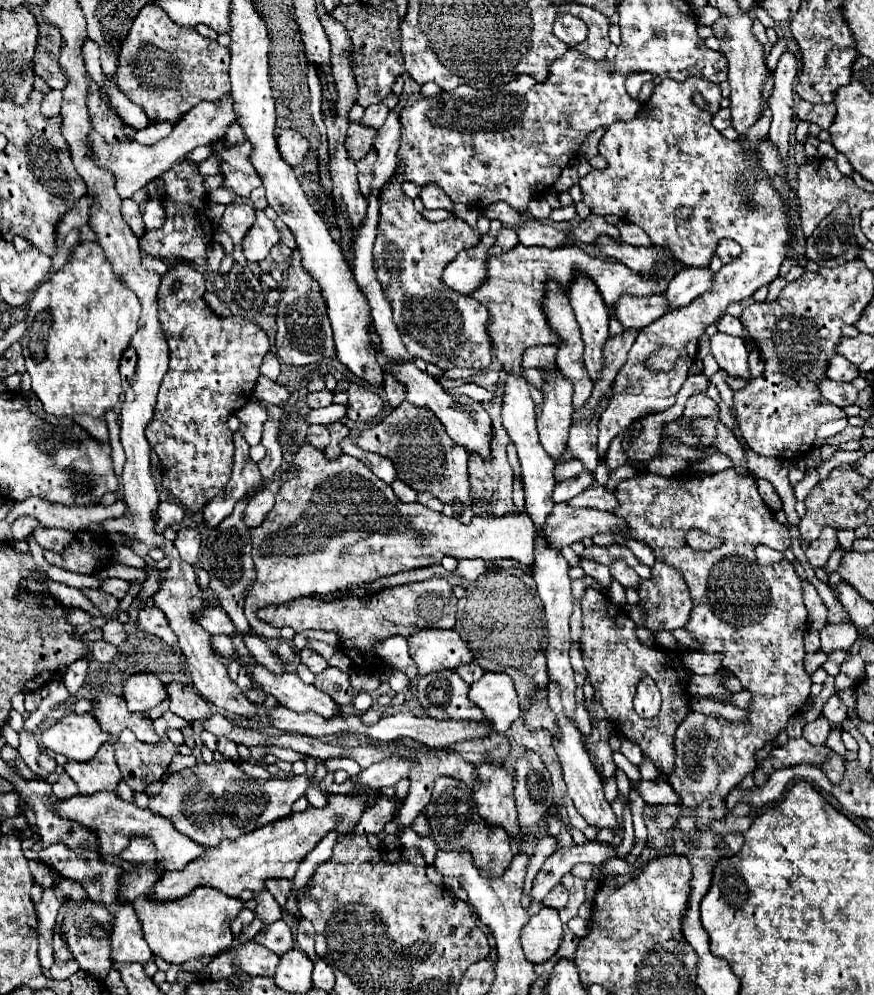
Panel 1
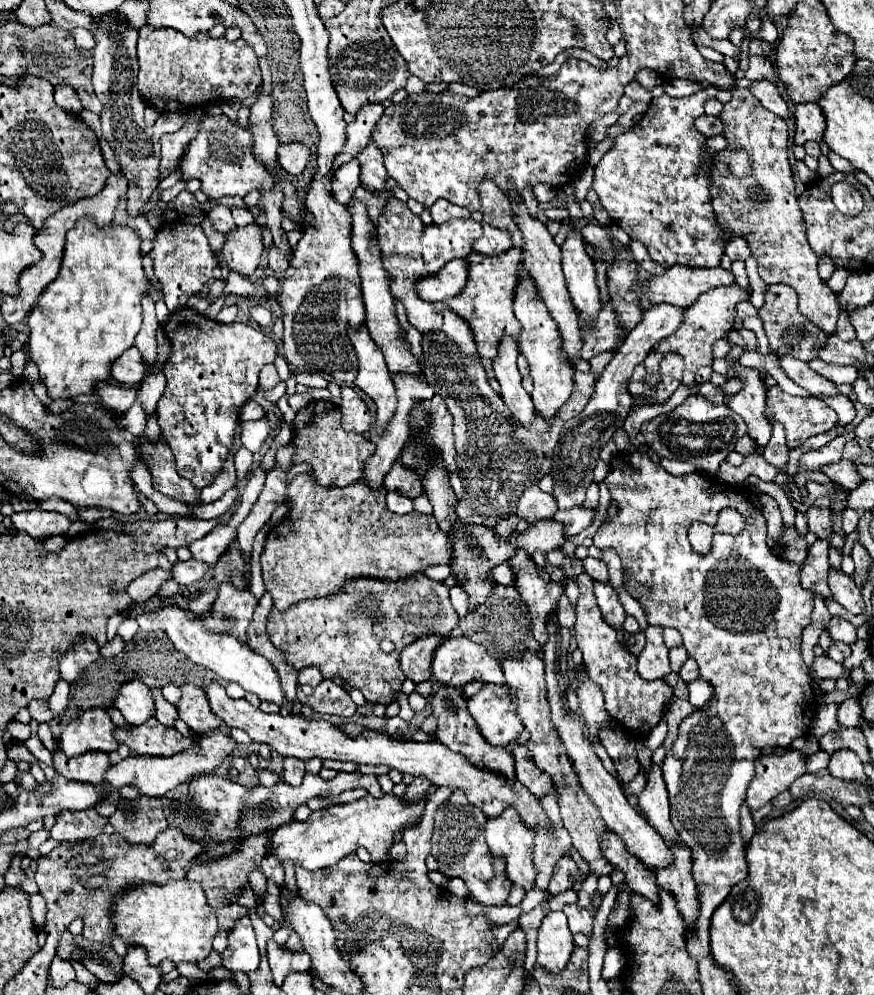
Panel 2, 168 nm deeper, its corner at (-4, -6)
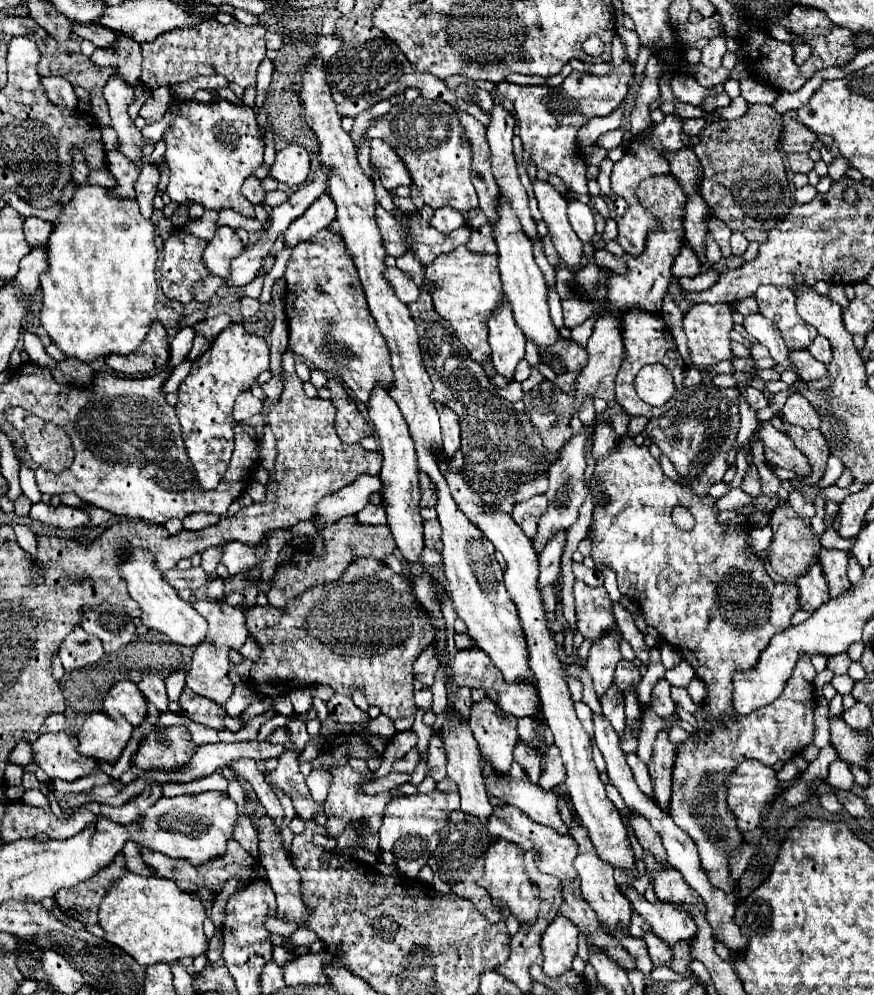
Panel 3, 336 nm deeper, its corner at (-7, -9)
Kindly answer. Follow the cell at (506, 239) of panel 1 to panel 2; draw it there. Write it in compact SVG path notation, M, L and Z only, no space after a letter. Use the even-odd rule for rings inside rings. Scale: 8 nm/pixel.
M483 222L483 236L473 244L473 250L483 254L483 256L497 256L507 252L507 248L511 248L511 236L509 232L503 232L499 228L491 228L489 224Z

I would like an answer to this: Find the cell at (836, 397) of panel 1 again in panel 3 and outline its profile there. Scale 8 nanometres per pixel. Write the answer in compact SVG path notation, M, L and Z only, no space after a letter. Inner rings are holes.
M754 313L754 315L744 317L742 325L744 325L744 329L748 331L750 337L756 337L758 343L762 343L770 351L770 355L778 361L778 365L794 371L794 365L788 359L788 347L782 339L778 327L774 327L774 323L770 323L770 319L766 319L760 313Z

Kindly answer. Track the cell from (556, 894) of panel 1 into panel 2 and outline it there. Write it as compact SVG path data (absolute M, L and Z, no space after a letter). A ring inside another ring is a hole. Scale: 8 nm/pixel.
M567 904L567 906L563 908L563 912L565 912L567 920L569 920L569 928L571 928L573 934L575 934L575 932L583 932L583 934L591 936L593 916L591 916L591 912L589 912L587 908L581 908L581 906L577 906L577 904Z

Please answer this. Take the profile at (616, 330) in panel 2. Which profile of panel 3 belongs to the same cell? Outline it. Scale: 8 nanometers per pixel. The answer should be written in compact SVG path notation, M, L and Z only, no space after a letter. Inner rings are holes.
M558 339L558 343L554 343L554 347L550 347L550 351L554 351L558 355L558 359L562 359L562 363L566 363L566 371L582 371L582 367L588 361L588 353L584 347L578 347L574 341L566 341L566 339Z

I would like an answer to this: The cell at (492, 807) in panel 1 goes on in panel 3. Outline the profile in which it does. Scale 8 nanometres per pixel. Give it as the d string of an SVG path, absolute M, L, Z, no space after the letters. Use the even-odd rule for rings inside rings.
M496 839L488 853L486 853L486 873L480 879L480 885L490 893L494 905L506 907L510 909L510 913L520 921L520 925L530 927L530 923L536 919L538 915L538 907L540 907L540 899L538 899L538 889L530 883L528 875L526 875L526 867L524 867L524 851L516 845L510 843L506 839Z

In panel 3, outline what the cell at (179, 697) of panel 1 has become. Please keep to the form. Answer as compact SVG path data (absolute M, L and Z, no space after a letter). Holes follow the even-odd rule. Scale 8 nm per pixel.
M184 689L182 697L180 697L180 707L182 707L182 713L188 719L192 719L196 723L202 723L202 725L206 725L210 729L216 729L216 731L224 729L226 711L224 711L224 707L216 705L214 701L204 699L190 689Z

